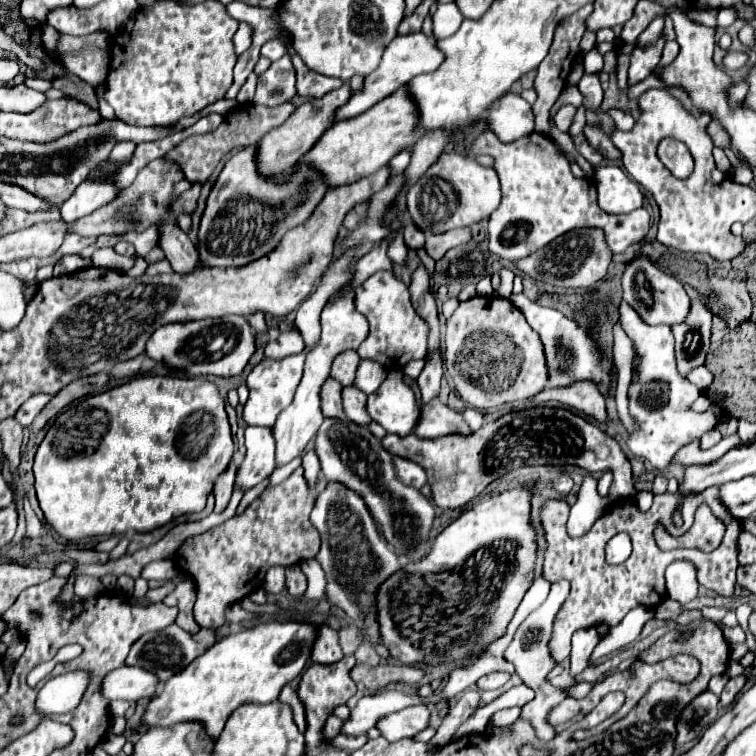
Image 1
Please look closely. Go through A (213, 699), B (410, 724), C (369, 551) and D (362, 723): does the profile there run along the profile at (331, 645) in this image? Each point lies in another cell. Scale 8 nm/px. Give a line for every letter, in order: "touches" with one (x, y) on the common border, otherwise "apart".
A: touches (313, 642)
B: apart
C: touches (340, 646)
D: apart

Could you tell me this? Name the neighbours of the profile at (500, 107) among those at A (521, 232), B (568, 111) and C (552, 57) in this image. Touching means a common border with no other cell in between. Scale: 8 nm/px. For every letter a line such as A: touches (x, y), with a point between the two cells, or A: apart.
A: touches (511, 140)
B: apart
C: touches (533, 117)

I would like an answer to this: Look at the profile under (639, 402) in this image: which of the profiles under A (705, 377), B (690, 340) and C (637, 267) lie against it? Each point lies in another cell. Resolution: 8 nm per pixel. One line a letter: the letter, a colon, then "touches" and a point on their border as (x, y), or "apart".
A: touches (693, 384)
B: touches (675, 353)
C: touches (641, 318)

